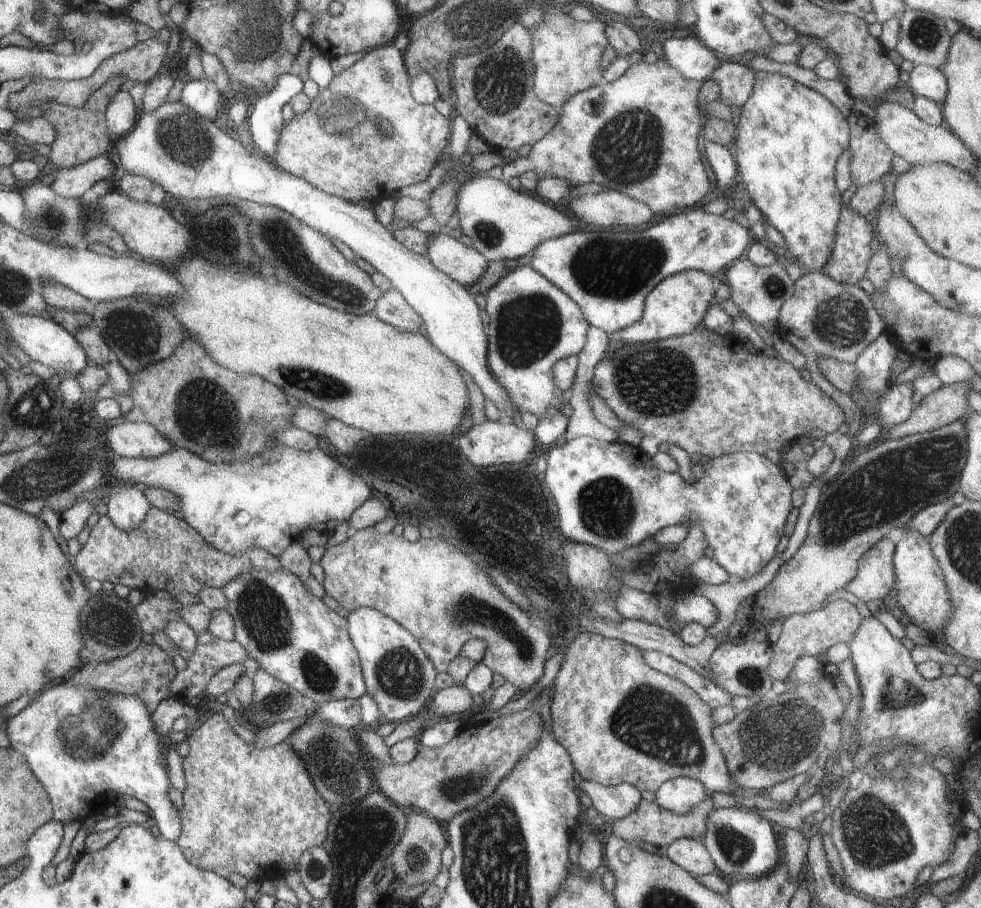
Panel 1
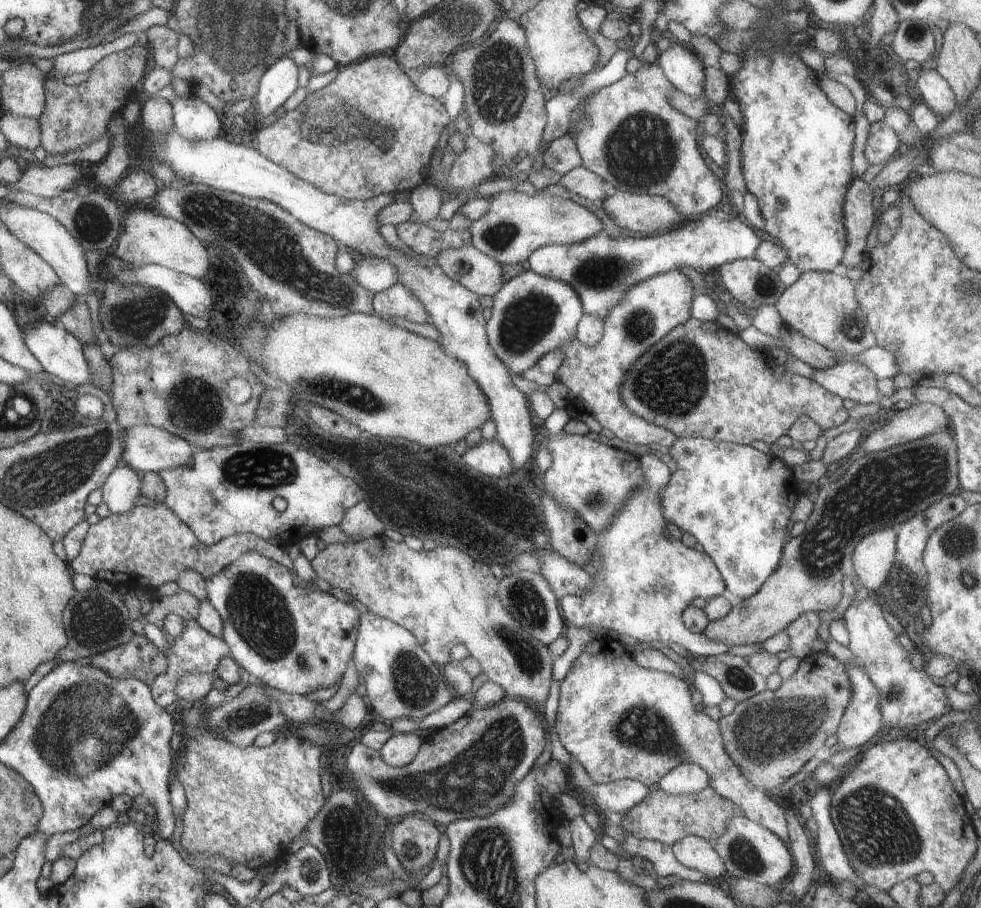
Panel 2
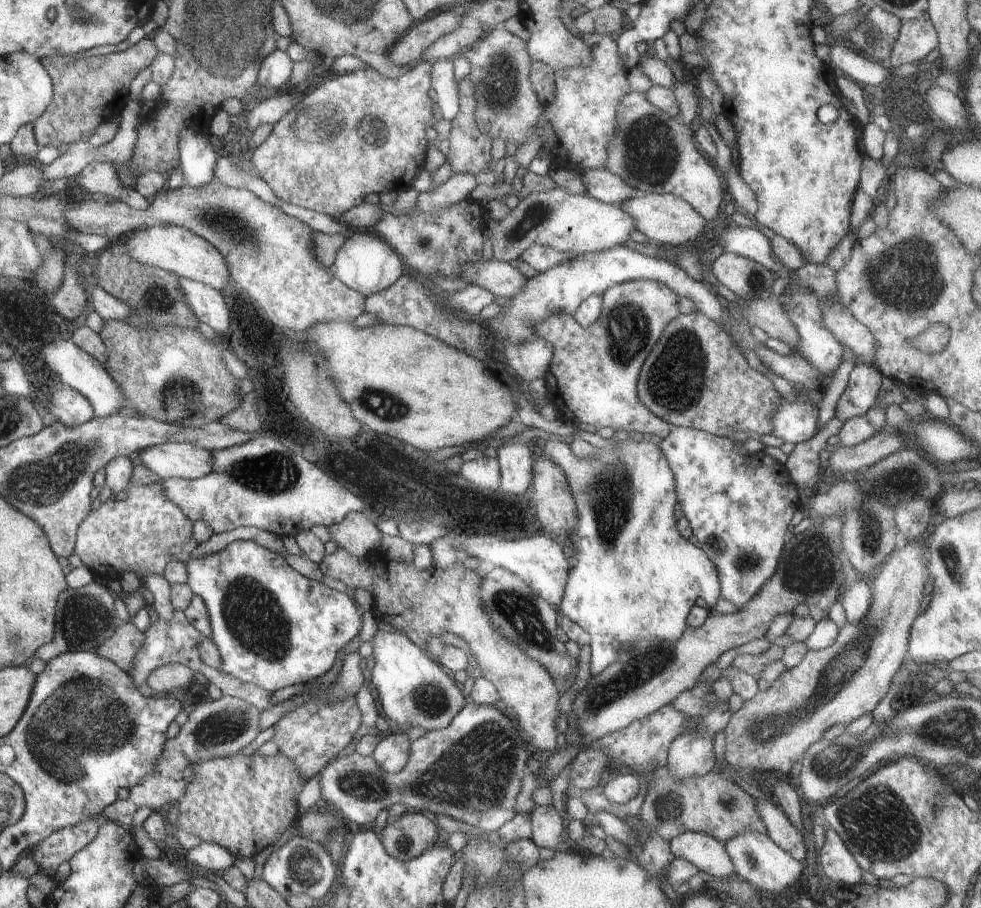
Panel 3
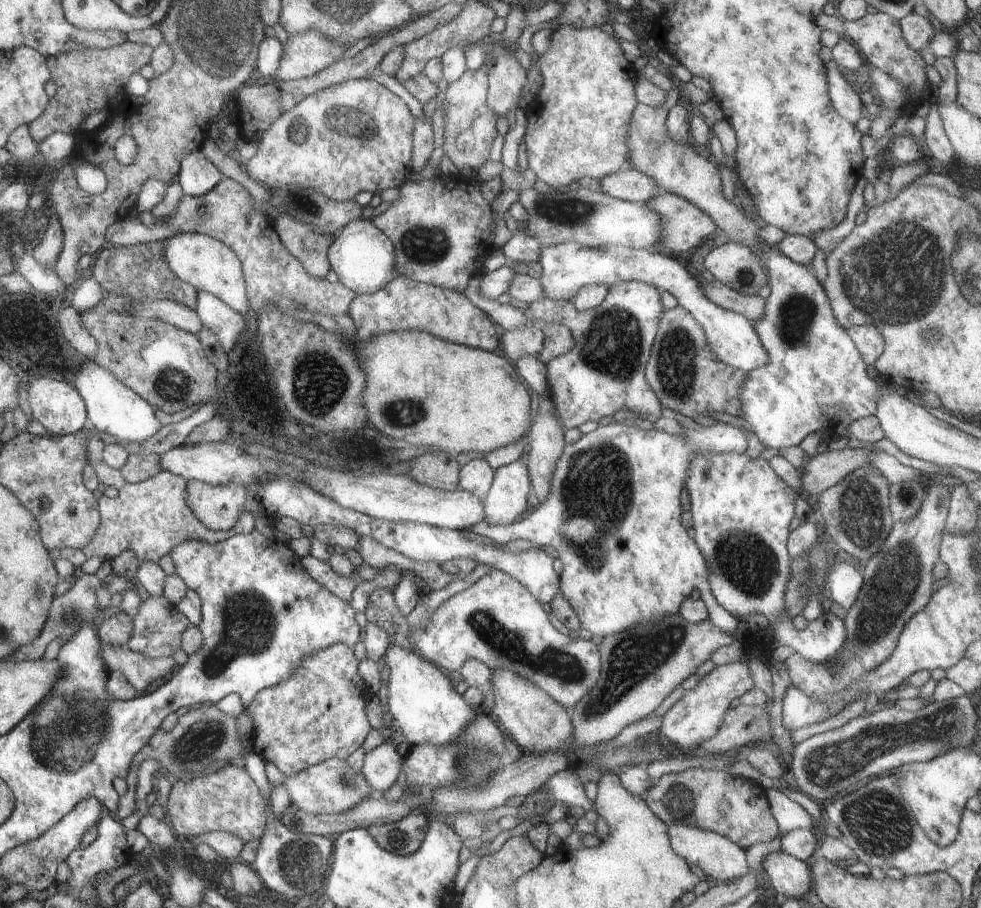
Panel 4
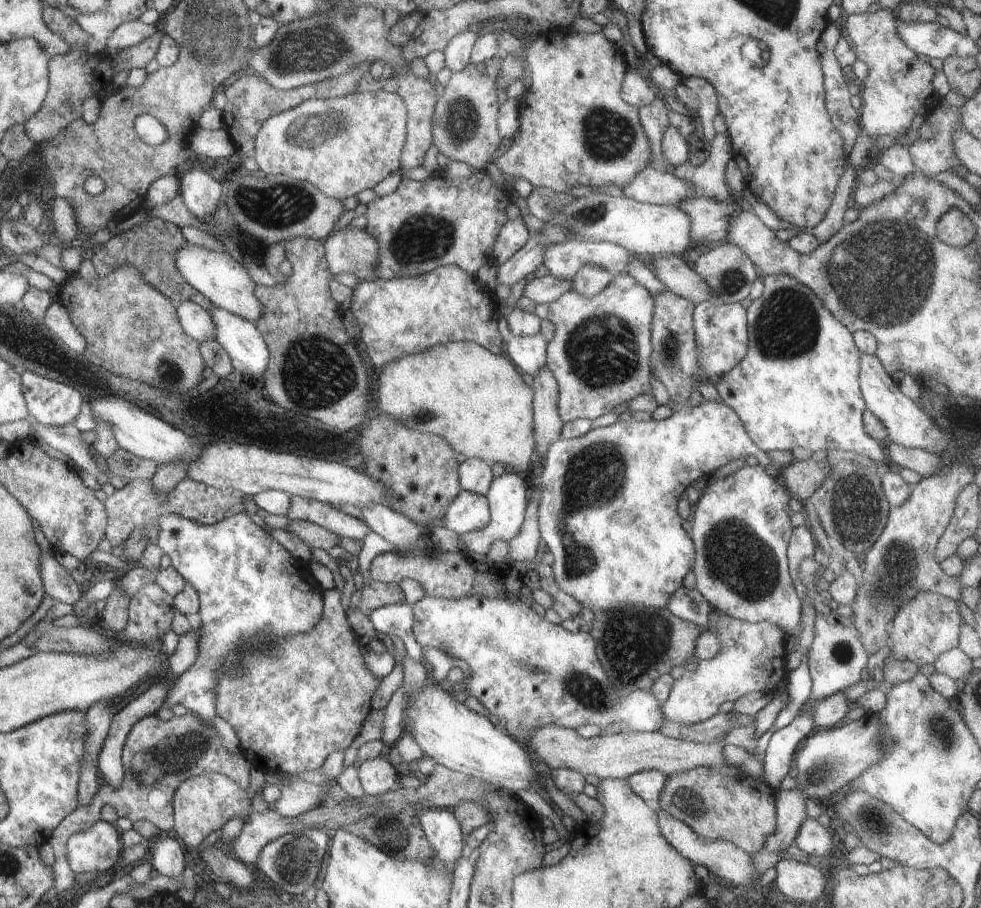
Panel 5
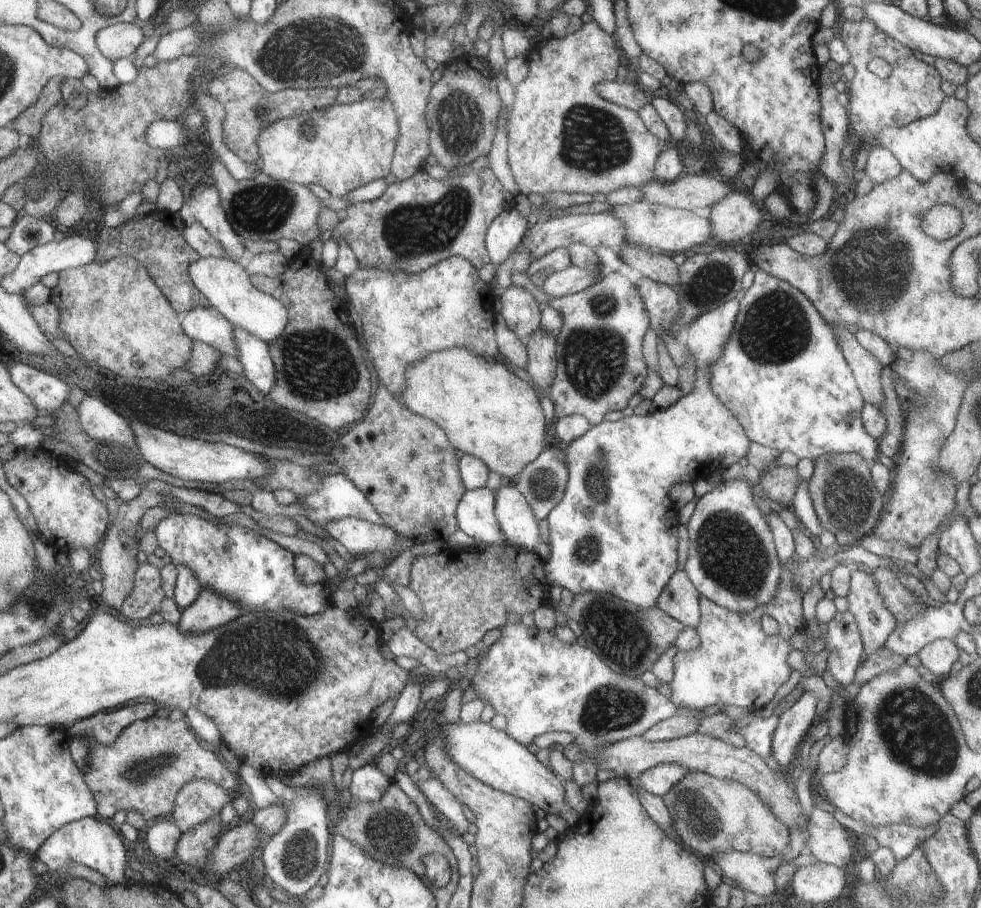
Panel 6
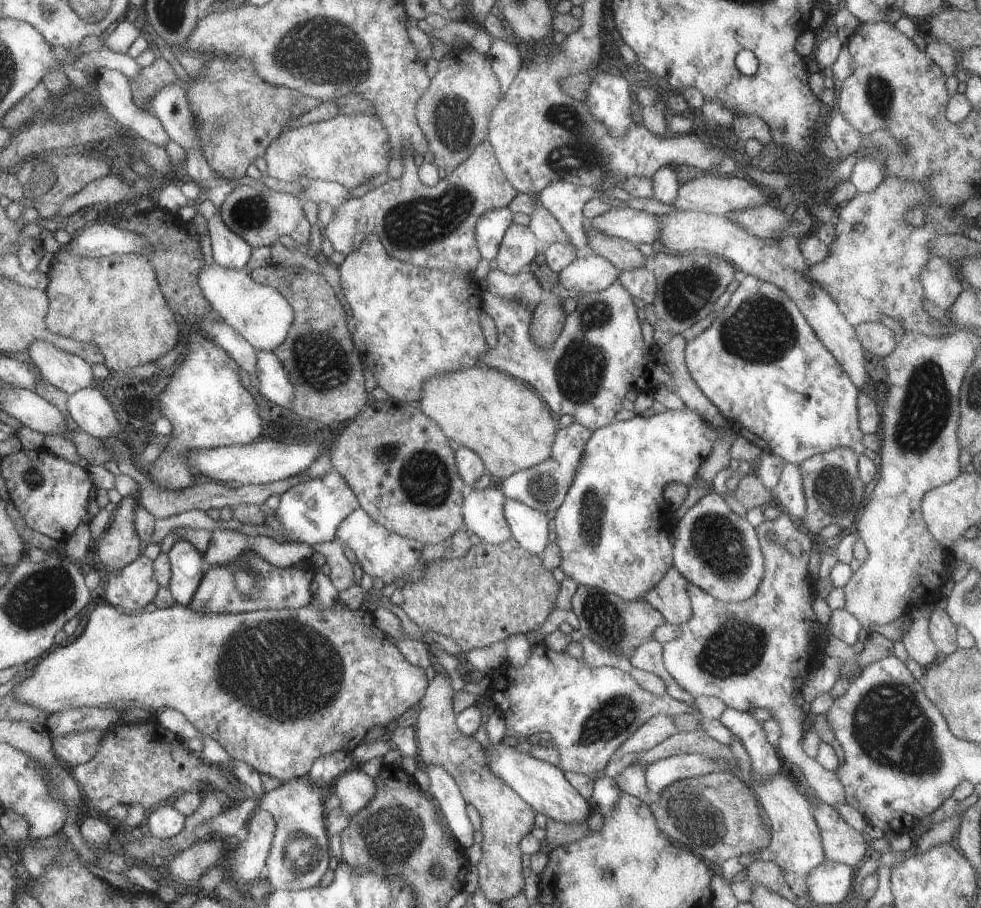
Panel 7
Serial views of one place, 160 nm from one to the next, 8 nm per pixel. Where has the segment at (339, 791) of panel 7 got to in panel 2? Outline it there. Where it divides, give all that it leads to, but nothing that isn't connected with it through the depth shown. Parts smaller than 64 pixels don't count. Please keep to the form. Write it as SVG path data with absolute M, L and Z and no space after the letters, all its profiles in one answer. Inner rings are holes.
M396 733L380 748L382 760L390 767L404 767L418 755L423 739L414 733Z

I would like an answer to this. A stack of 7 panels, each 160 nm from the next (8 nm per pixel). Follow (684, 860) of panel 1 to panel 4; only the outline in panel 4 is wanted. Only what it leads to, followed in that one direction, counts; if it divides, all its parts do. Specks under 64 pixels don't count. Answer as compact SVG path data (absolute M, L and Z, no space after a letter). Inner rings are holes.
M682 823L671 824L667 831L674 852L689 865L700 867L704 878L711 883L741 879L750 869L746 861L745 849L740 848L736 843L721 834L698 827L686 826Z

